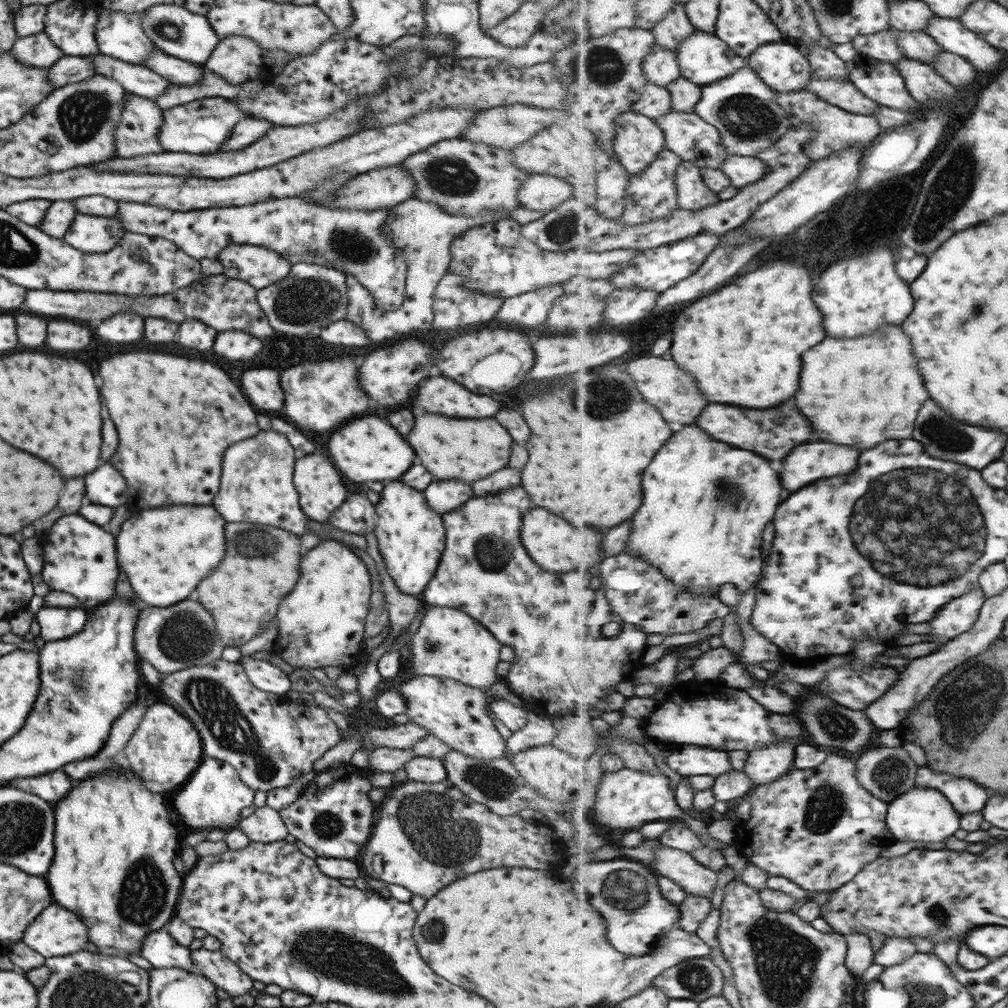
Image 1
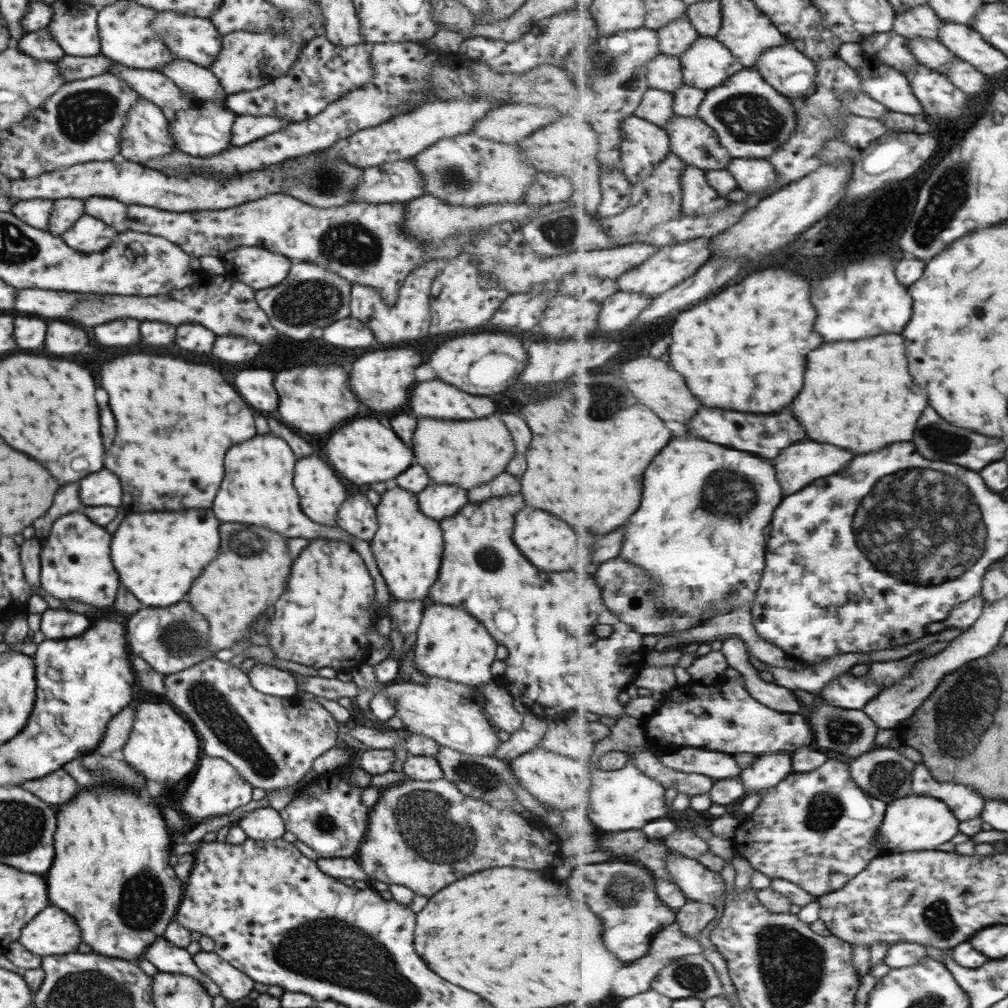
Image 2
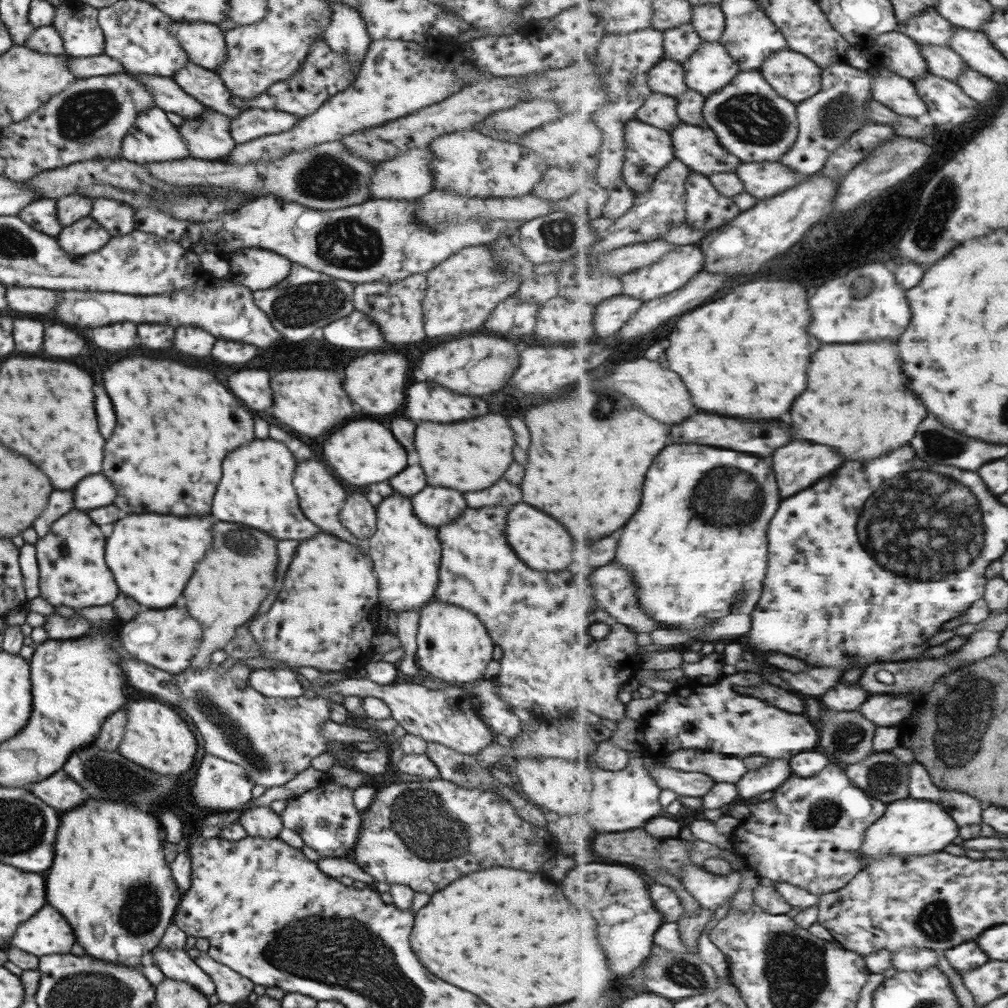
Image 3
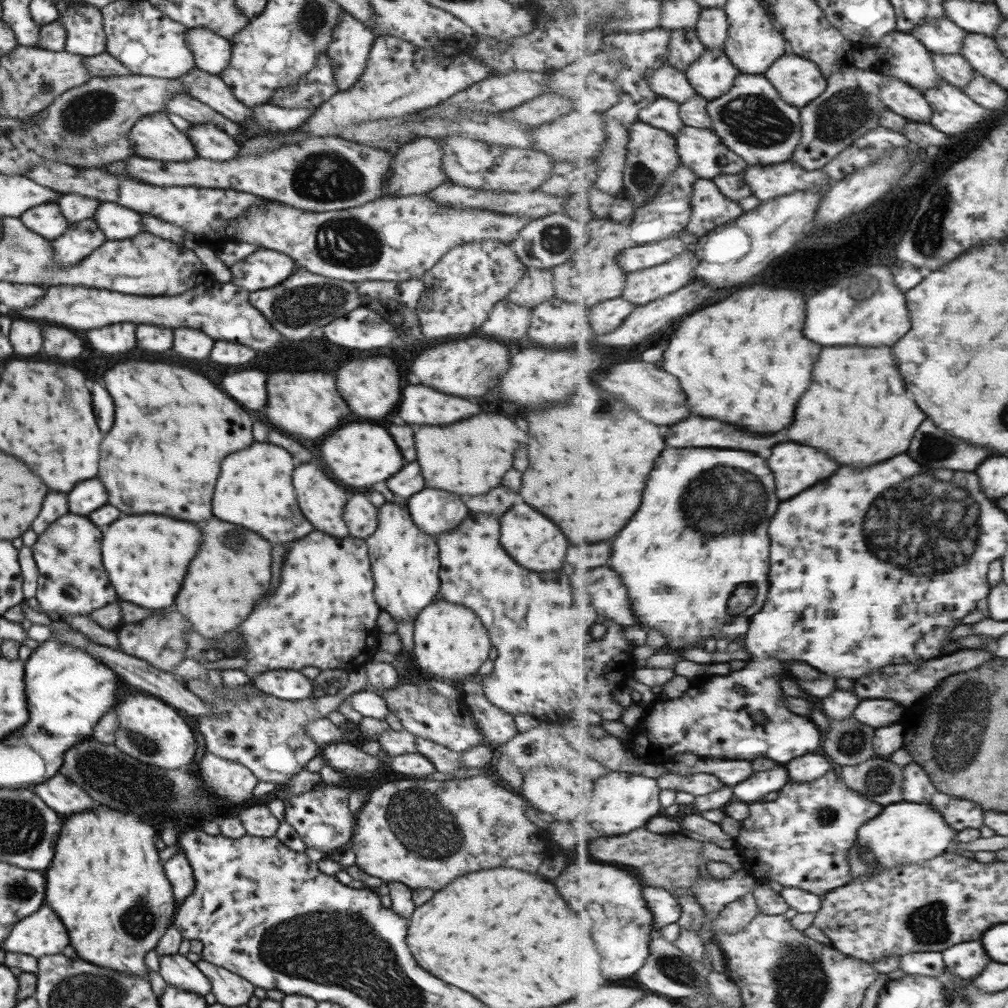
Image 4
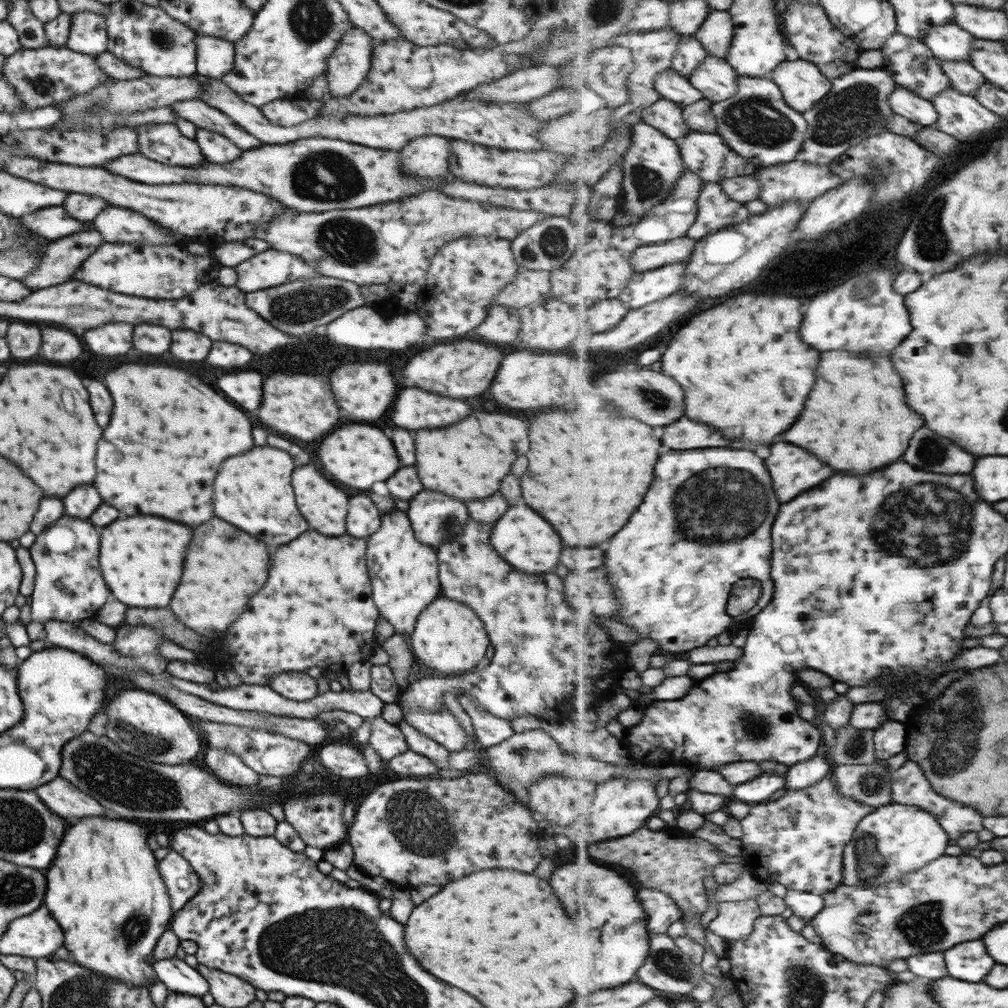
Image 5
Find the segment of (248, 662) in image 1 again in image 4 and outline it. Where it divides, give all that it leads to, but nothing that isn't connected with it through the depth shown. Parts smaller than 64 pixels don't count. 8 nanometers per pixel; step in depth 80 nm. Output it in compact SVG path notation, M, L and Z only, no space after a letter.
M268 670L254 676L250 682L260 692L281 700L296 701L314 696L314 690L311 690L311 680L301 675L299 671Z

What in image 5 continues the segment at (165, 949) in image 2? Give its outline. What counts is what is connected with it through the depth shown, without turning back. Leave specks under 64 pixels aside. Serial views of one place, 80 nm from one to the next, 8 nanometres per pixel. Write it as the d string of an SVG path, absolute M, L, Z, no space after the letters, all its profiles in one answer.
M175 956L153 961L156 980L167 988L168 993L201 997L208 994L207 981L183 959Z

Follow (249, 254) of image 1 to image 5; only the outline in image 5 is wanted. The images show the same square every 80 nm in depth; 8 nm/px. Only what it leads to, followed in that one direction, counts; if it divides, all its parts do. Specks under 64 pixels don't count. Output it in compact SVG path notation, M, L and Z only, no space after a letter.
M269 248L236 264L233 270L237 273L234 285L244 293L320 275L298 256Z

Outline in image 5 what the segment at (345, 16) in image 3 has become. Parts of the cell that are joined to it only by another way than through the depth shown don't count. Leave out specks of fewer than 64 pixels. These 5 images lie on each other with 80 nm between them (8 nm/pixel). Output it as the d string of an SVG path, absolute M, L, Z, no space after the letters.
M355 26L339 38L326 62L327 98L346 97L359 88L371 62L371 40Z

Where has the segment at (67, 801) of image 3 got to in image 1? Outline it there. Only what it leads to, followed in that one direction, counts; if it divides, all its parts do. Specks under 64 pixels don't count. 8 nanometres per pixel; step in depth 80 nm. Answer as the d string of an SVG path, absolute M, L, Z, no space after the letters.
M55 770L55 772L43 774L43 776L11 780L6 787L9 786L21 788L21 790L29 794L37 795L45 802L57 802L57 800L61 800L65 796L65 792L69 792L71 782L61 770Z

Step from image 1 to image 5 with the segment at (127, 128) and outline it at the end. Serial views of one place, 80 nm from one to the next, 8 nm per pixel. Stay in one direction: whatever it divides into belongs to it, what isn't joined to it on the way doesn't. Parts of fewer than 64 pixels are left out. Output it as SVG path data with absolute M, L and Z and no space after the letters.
M140 124L133 127L137 135L138 152L153 162L177 165L182 167L193 167L205 163L200 148L194 140L185 138L174 124Z

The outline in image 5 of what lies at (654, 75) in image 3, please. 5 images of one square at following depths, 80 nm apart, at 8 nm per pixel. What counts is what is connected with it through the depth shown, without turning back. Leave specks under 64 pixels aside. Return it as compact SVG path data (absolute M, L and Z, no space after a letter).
M673 68L663 71L656 78L655 85L662 99L672 100L682 109L698 100L705 99L704 94L696 88L689 77L683 76Z

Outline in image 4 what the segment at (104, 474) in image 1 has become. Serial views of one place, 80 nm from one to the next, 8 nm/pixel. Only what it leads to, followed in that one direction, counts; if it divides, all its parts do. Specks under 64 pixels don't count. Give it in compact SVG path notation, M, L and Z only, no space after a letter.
M93 478L93 480L83 480L81 484L75 484L73 490L67 494L67 498L69 498L67 500L69 512L85 516L97 506L103 506L107 502L107 492L103 484L97 478Z

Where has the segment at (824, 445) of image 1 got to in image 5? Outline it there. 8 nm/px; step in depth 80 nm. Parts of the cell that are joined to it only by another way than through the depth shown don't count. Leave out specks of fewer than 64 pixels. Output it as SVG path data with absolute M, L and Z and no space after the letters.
M789 442L775 444L773 456L767 458L765 464L769 464L769 470L773 472L773 484L777 484L777 496L781 502L797 498L835 474L835 470L815 454Z

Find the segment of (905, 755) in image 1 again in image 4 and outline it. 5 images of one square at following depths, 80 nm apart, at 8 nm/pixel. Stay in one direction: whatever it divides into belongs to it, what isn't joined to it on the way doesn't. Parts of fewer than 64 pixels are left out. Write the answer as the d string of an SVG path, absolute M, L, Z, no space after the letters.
M875 756L856 765L841 766L841 769L845 784L873 802L887 806L904 800L904 767L891 758Z

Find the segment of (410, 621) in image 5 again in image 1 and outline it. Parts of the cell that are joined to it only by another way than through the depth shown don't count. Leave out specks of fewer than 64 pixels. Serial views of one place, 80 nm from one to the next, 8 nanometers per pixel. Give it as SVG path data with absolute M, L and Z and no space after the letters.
M403 482L385 484L385 488L379 492L379 502L375 504L375 516L377 516L377 520L375 520L373 533L377 540L378 552L384 560L387 576L393 580L399 592L420 597L427 581L431 580L431 576L437 568L441 551L444 549L445 536L441 516L425 504L425 498L421 492L405 486Z

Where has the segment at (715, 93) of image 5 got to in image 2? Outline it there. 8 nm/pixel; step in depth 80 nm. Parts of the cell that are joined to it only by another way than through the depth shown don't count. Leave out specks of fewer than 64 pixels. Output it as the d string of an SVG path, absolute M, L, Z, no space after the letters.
M700 36L699 40L695 40L693 46L689 47L689 50L680 57L680 60L684 67L684 82L688 86L706 92L721 87L721 84L727 83L733 75L745 68L727 45L722 44L716 38L705 38L705 36Z

